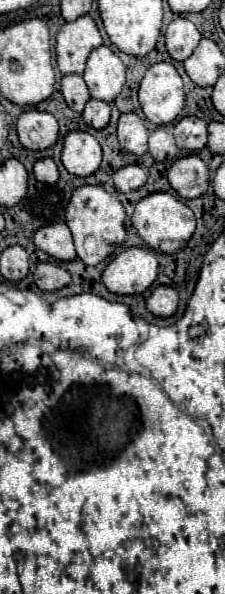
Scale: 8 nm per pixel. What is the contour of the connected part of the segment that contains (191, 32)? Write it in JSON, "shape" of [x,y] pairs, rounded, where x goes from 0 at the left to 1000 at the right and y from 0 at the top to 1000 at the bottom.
{"shape":[[[782,30],[738,47],[738,84],[773,101],[809,104],[862,88],[889,64],[898,57],[844,34]]]}

